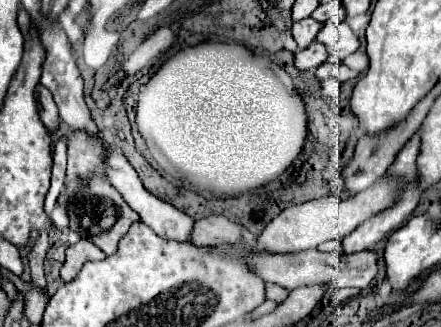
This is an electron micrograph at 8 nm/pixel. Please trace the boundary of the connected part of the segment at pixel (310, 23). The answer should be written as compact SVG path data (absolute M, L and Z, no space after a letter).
M304 18L304 20L298 20L292 24L292 34L294 34L294 40L298 42L300 48L306 48L310 42L316 40L316 34L320 32L322 24L316 22L314 18Z

